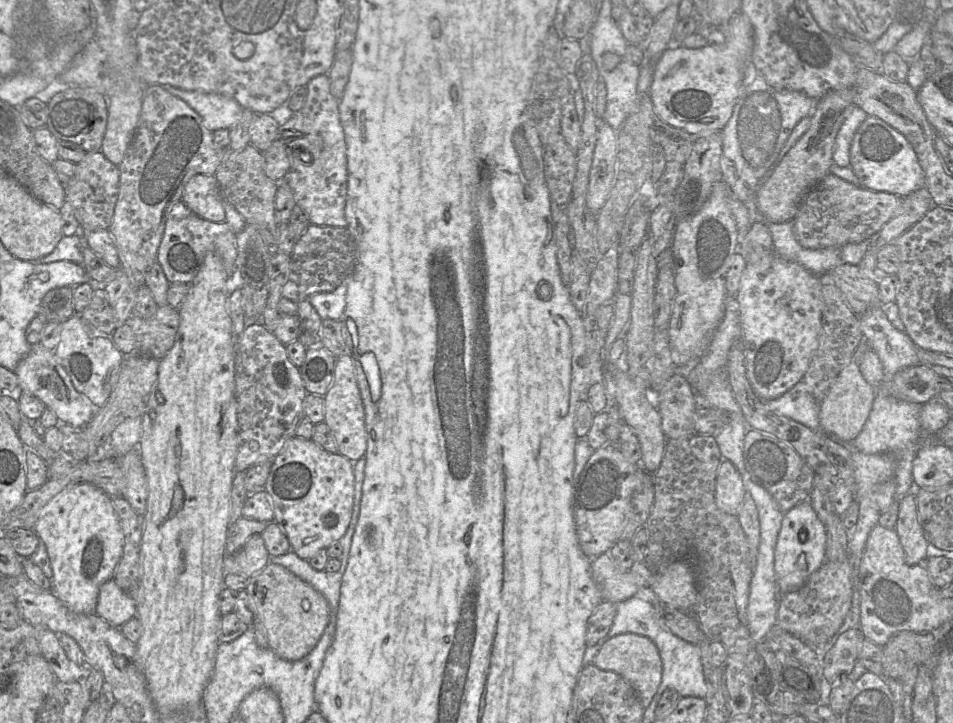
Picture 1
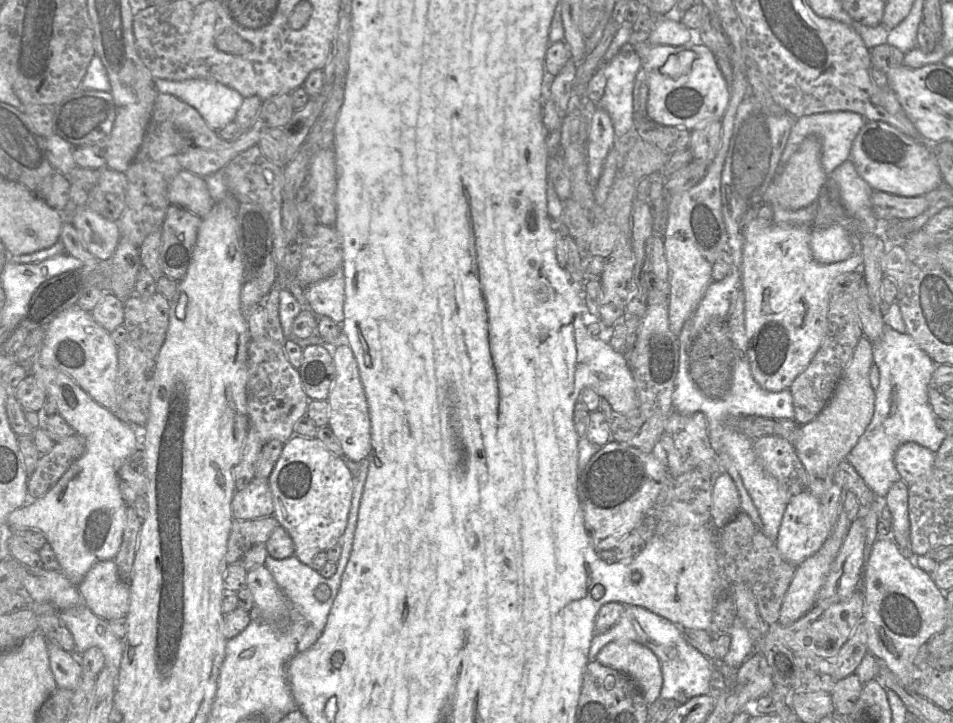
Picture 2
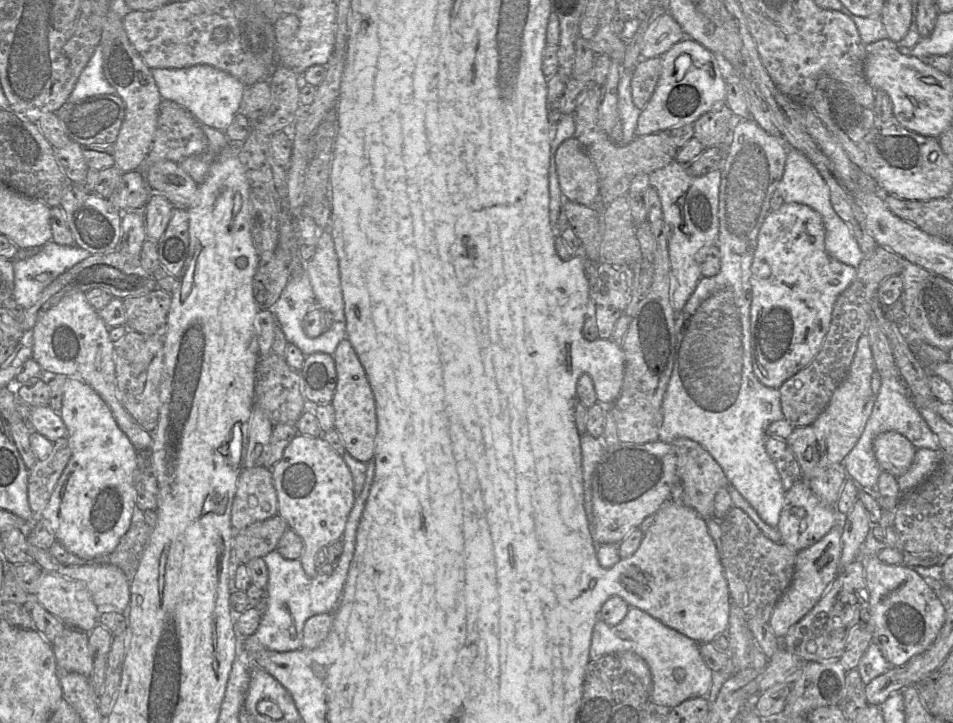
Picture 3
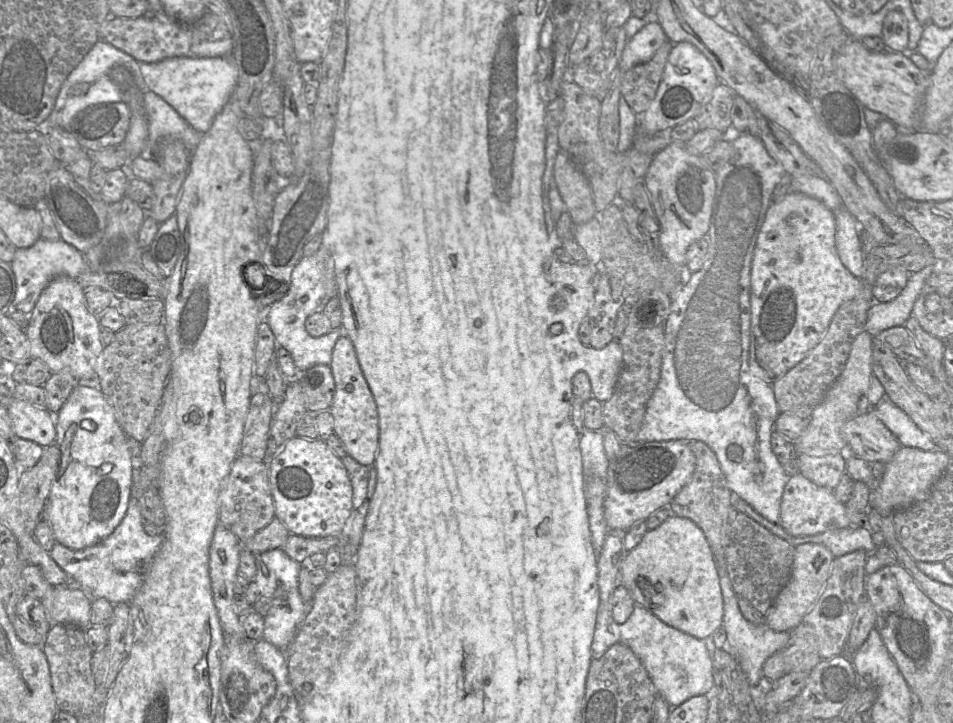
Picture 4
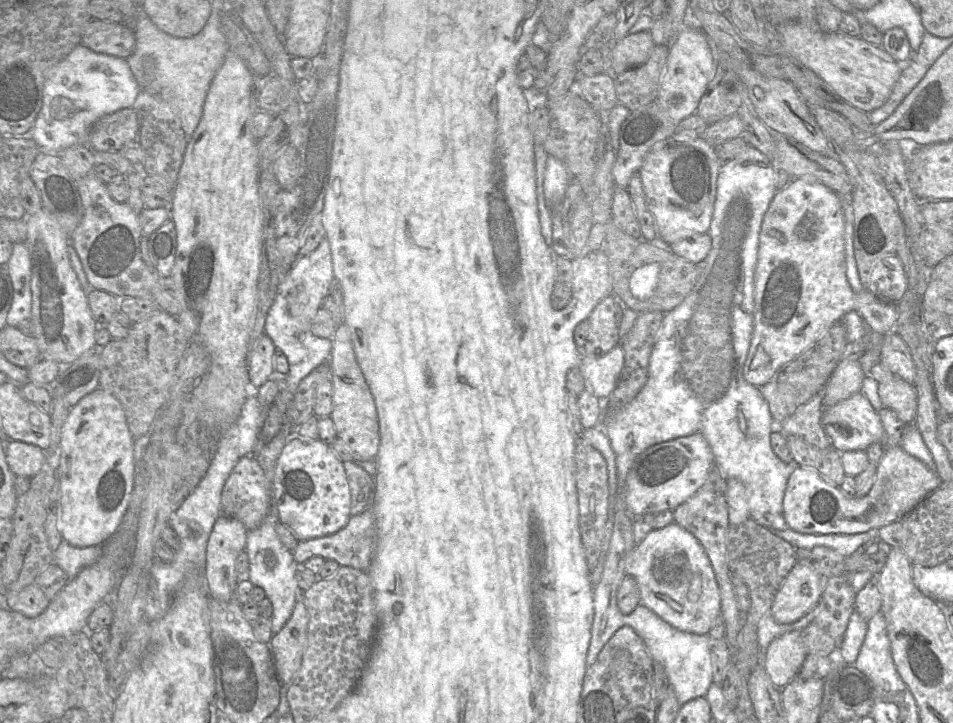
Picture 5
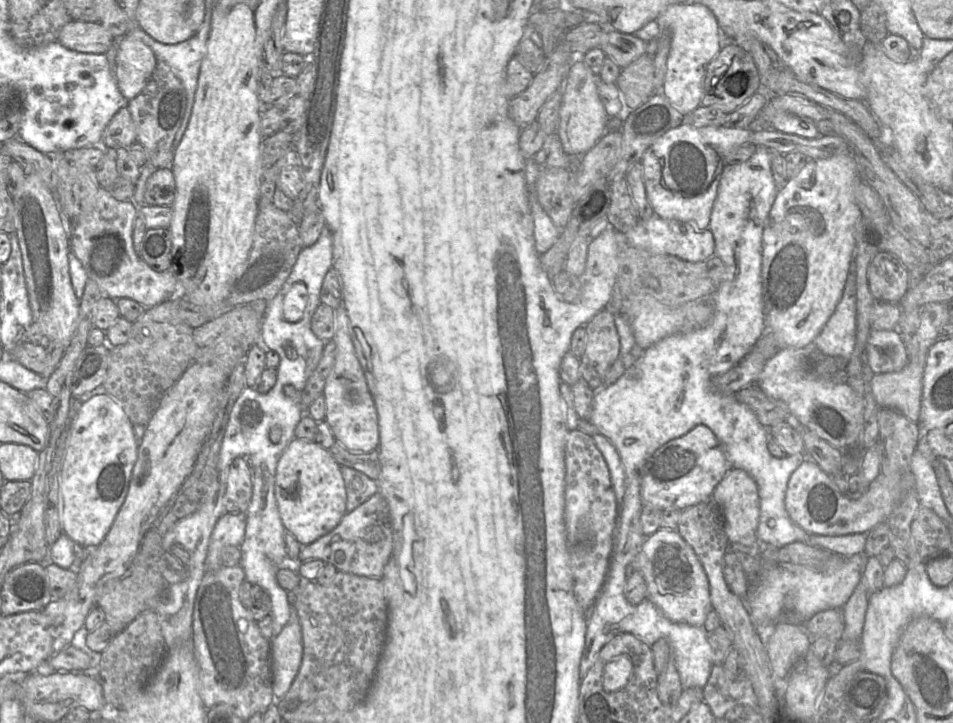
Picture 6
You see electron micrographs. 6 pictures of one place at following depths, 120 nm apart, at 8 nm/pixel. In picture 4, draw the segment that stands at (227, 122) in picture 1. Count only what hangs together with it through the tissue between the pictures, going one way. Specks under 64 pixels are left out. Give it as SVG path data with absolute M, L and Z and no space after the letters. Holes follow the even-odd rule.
M175 57L155 63L139 63L145 89L150 90L172 106L195 130L207 132L216 115L234 94L238 72L229 58Z

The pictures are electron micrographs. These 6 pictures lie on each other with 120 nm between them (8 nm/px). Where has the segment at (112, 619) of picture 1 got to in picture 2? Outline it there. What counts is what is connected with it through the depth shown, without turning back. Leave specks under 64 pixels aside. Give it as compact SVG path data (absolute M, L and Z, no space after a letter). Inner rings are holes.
M114 560L94 564L78 589L84 605L96 616L106 621L126 617L130 607L130 584L120 578Z

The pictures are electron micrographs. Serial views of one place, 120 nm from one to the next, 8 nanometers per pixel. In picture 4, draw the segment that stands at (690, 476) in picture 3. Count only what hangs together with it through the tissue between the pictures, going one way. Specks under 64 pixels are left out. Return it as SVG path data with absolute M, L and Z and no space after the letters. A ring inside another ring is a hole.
M690 441L695 455L695 469L689 482L681 488L669 504L670 513L692 520L703 531L717 562L723 562L723 527L734 495L727 485L726 478L714 451L702 441Z

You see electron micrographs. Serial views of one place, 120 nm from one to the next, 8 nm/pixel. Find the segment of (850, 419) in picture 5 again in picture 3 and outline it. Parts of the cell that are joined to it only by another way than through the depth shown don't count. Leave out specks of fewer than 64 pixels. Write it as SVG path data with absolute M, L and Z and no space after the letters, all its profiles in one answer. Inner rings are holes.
M886 431L875 438L873 450L881 469L899 477L910 468L917 448L902 434Z

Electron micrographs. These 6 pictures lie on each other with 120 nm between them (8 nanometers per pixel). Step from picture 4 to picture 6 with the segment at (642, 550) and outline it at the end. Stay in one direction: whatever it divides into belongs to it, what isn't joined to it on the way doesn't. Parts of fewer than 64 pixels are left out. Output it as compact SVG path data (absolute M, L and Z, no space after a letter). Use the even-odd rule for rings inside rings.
M658 529L646 537L637 556L637 568L647 585L647 599L675 622L702 627L711 607L709 583L693 548L677 530Z

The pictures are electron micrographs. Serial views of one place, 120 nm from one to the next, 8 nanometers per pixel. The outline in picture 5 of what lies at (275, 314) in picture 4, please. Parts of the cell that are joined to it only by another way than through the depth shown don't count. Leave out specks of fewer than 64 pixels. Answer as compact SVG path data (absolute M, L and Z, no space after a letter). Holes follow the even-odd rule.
M324 237L318 247L310 254L300 256L293 264L290 271L285 275L278 286L275 300L268 312L264 333L273 341L276 349L280 349L287 357L289 371L282 381L281 389L287 389L294 393L299 383L316 368L328 365L332 351L332 338L321 338L311 332L311 322L316 313L323 305L323 299L327 294L329 286L334 279L329 242Z

